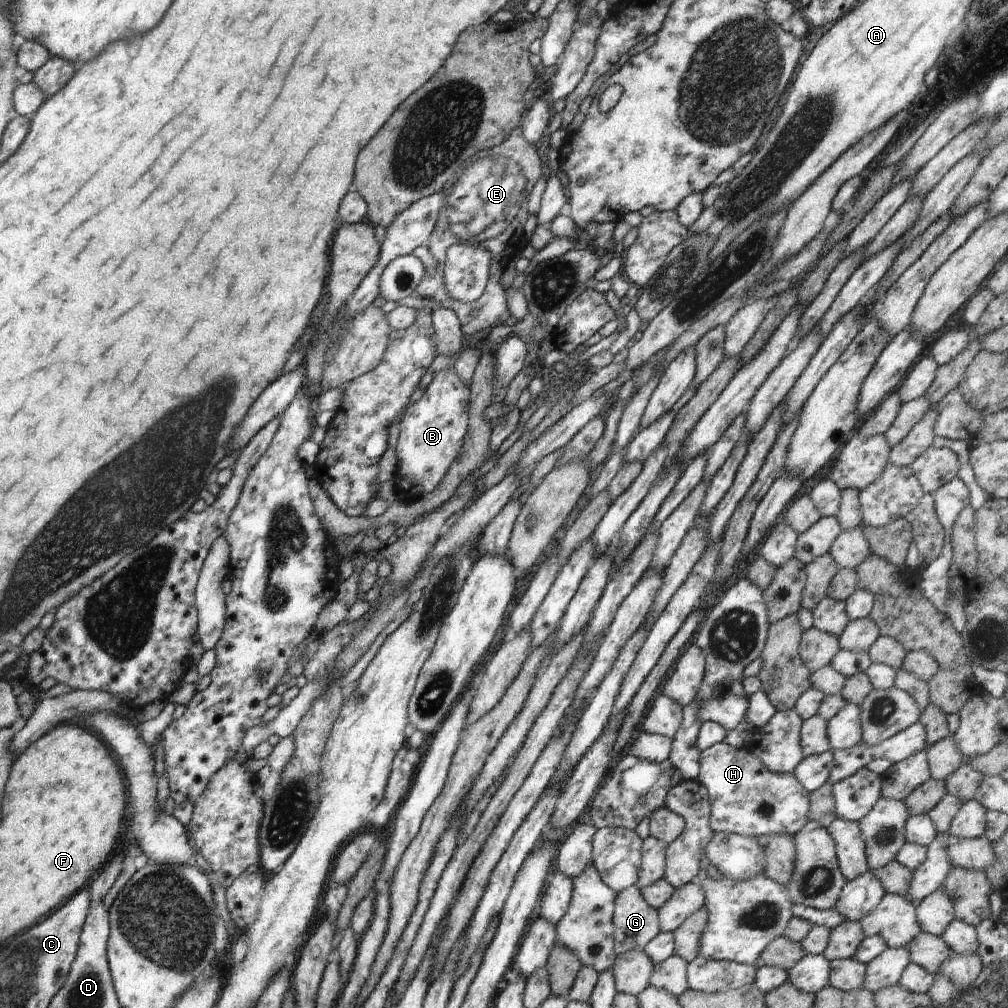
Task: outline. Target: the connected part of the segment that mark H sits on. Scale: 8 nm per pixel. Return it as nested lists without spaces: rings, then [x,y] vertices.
[[[726,742],[701,752],[696,779],[707,790],[711,803],[710,829],[744,837],[787,835],[794,837],[809,822],[810,792],[788,774],[775,774],[746,748],[731,748]]]

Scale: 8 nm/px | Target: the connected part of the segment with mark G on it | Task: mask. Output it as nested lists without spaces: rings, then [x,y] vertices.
[[[635,885],[617,894],[613,922],[617,955],[635,949],[644,951],[661,932],[657,911],[646,903]]]

